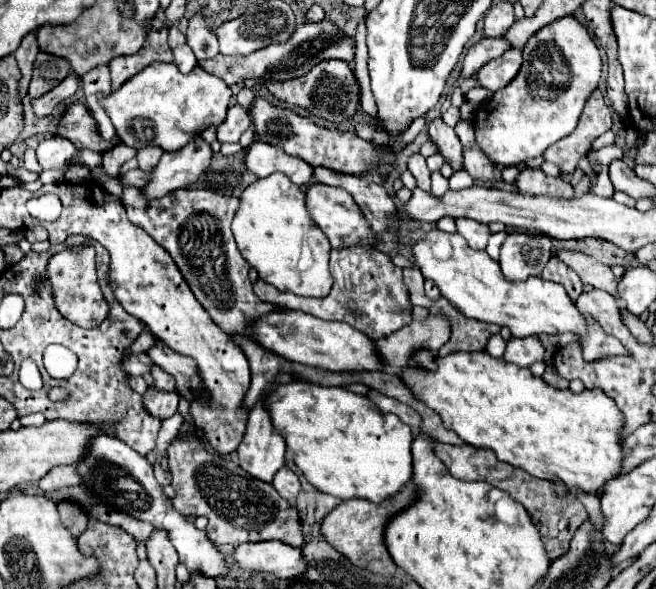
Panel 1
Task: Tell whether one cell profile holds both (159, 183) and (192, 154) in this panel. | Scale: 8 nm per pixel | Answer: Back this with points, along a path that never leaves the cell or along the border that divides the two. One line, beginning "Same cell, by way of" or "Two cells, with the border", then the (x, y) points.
Same cell, by way of (173, 165)

